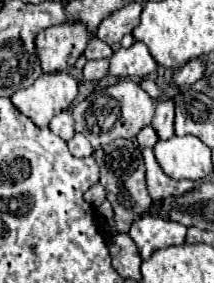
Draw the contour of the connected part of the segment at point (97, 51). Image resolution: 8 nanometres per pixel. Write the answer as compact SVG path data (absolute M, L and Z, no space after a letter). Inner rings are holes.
M91 38L89 40L89 44L87 44L87 48L85 48L85 56L87 56L87 60L97 60L97 58L109 58L113 54L113 50L111 50L111 46L109 44L103 44L99 38Z

